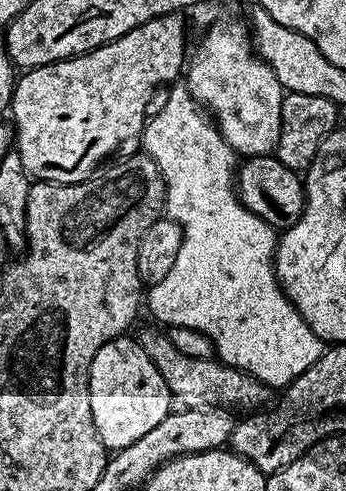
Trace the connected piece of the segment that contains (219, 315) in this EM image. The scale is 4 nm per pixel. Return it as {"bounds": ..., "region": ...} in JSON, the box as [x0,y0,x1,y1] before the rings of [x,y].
{"bounds":[139,84,323,388],"region":[[[173,84],[169,95],[157,110],[157,115],[146,121],[139,135],[144,153],[153,159],[165,179],[164,213],[182,228],[182,247],[170,272],[151,286],[147,294],[149,310],[166,327],[186,326],[197,330],[212,342],[216,357],[226,366],[258,378],[270,388],[288,387],[300,374],[307,372],[311,364],[321,359],[323,343],[315,332],[299,316],[299,312],[277,285],[275,255],[278,231],[255,212],[251,212],[237,198],[235,167],[238,155],[223,140],[216,125],[207,117],[206,111],[197,105],[188,86]]]}

